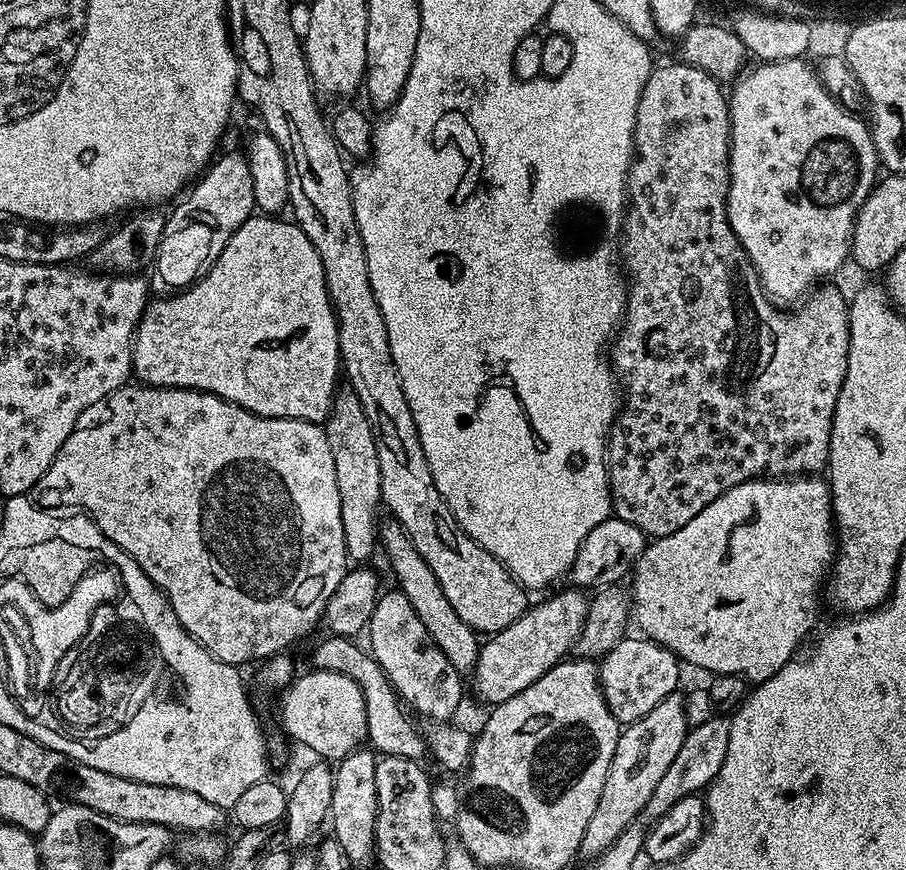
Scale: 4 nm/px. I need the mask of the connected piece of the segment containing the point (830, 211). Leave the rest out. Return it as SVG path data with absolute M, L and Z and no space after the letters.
M801 58L799 60L773 60L771 62L760 62L755 66L757 68L749 67L747 71L743 73L731 85L730 95L727 97L728 102L728 117L730 118L730 146L728 147L728 195L726 197L726 210L728 211L728 221L730 222L730 226L734 230L734 234L738 238L738 242L742 246L742 250L746 250L746 254L748 255L748 260L752 264L753 270L756 271L756 277L760 280L760 286L764 290L764 295L768 297L769 300L772 301L773 304L777 306L792 306L797 303L805 294L811 293L813 289L817 287L821 282L827 281L824 280L827 276L832 276L836 271L839 270L840 267L845 263L846 265L850 260L850 253L852 250L852 231L854 230L854 226L856 225L856 215L859 214L860 208L866 202L866 198L872 192L873 188L876 187L878 183L878 175L876 176L876 171L881 171L882 165L880 162L880 155L876 152L876 147L874 146L874 142L872 141L872 134L867 123L864 124L860 121L861 117L857 115L855 112L847 112L831 94L824 88L824 83L820 81L820 77L818 75L817 69L815 67L812 68L807 64L807 59Z

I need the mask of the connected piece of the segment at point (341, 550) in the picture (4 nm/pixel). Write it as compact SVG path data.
M139 382L125 383L124 387L119 388L117 392L112 393L108 397L106 407L108 407L108 416L102 417L97 424L92 424L89 428L78 426L70 434L70 438L66 438L66 442L62 442L62 450L58 450L54 462L50 462L50 470L46 470L46 474L42 474L42 478L36 484L34 489L35 503L44 510L79 510L91 516L92 520L102 530L102 534L106 538L110 538L110 542L114 542L114 546L118 546L123 552L130 554L130 558L134 558L134 562L138 562L138 566L142 566L142 570L146 570L150 582L154 582L154 586L158 586L164 591L164 596L170 602L174 614L178 614L178 622L180 625L199 644L206 646L206 650L210 650L210 654L214 654L214 658L218 658L222 662L237 666L245 666L244 664L250 663L251 660L264 662L269 657L276 656L290 649L288 647L295 640L302 639L316 623L319 625L324 614L326 602L330 602L334 590L338 590L338 582L342 582L342 578L350 567L350 561L346 554L346 542L342 534L342 514L340 513L340 503L338 502L338 478L334 478L334 454L330 454L330 442L326 442L326 434L324 433L323 427L320 424L311 424L305 420L287 420L286 418L274 418L273 416L256 416L250 410L246 410L237 404L231 404L228 400L218 398L209 392L196 392L192 388L149 388Z

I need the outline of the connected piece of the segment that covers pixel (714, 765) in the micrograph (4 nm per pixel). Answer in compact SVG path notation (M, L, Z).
M714 714L700 726L689 729L686 741L682 742L677 757L670 762L670 767L666 773L662 774L661 781L654 788L654 792L644 807L643 819L646 818L648 822L655 822L682 798L697 795L700 791L707 789L714 777L720 773L722 764L725 762L731 729L732 719L726 714Z

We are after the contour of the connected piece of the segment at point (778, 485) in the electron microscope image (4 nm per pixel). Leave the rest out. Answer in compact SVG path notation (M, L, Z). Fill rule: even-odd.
M819 475L798 476L795 478L761 478L747 480L714 498L706 510L702 510L686 526L674 530L669 536L657 536L648 542L644 552L635 562L631 573L630 616L634 624L641 628L647 639L668 648L677 660L685 665L693 664L696 668L705 668L716 676L743 676L745 681L759 682L774 678L782 666L786 666L797 655L800 643L808 636L808 631L816 624L816 615L820 612L822 585L834 563L837 541L834 539L834 521L832 519L832 490L827 479Z

